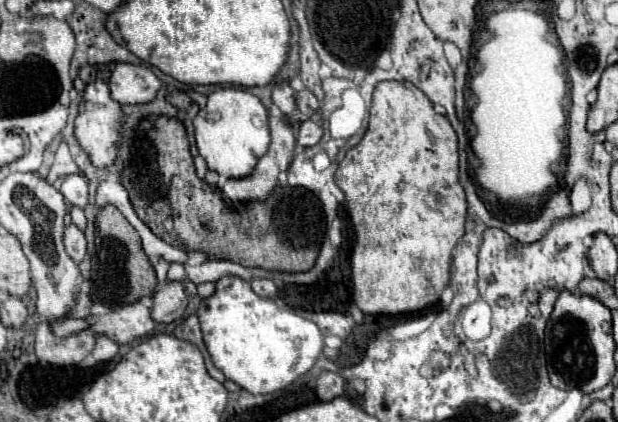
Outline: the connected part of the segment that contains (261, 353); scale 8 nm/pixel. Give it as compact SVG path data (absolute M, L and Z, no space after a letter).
M237 276L221 278L215 282L215 286L217 286L217 292L211 298L201 302L197 316L201 322L203 338L211 354L211 360L219 370L223 370L223 374L229 380L233 380L235 384L239 384L251 394L269 394L291 386L299 376L307 374L313 368L313 364L323 352L325 336L311 320L301 318L291 310L279 310L273 300L257 296L251 290L251 286Z

